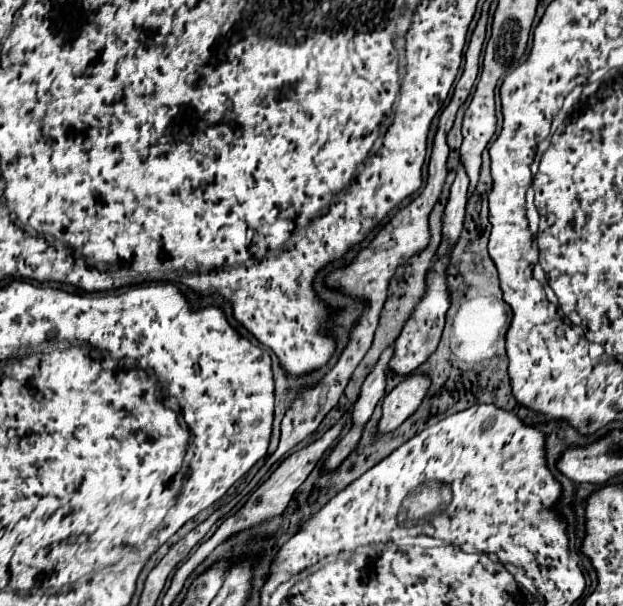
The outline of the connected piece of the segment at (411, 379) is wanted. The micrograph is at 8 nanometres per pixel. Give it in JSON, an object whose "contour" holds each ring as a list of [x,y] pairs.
{"contour":[[[406,375],[390,393],[386,393],[382,403],[382,419],[376,425],[376,435],[384,435],[400,427],[422,403],[430,389],[428,375]]]}

